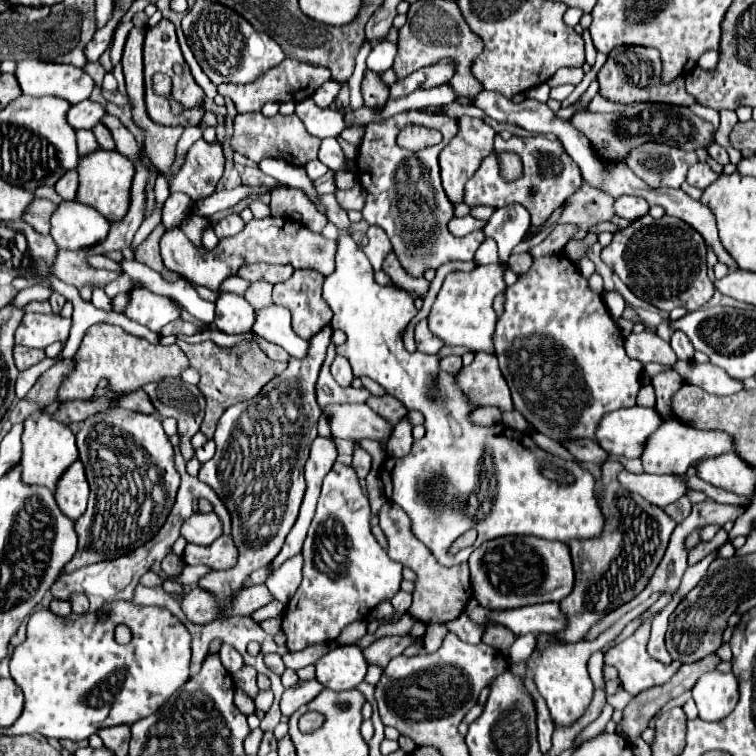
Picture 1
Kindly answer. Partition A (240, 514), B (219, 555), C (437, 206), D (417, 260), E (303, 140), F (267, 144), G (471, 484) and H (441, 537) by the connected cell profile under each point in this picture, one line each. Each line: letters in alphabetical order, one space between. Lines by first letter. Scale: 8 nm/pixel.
A
B
C D
E F
G H

